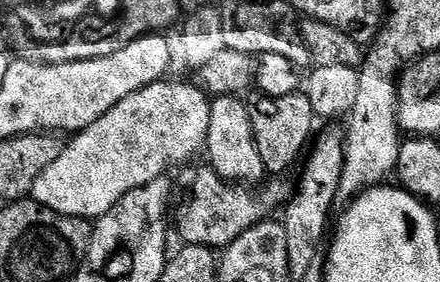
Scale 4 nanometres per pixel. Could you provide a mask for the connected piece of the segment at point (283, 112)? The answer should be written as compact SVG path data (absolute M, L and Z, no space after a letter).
M304 92L278 98L261 94L254 102L248 103L248 108L255 148L259 148L259 156L263 159L266 171L273 176L288 175L288 170L293 165L296 167L302 161L303 155L314 137L315 115L311 108L311 100L307 100Z

